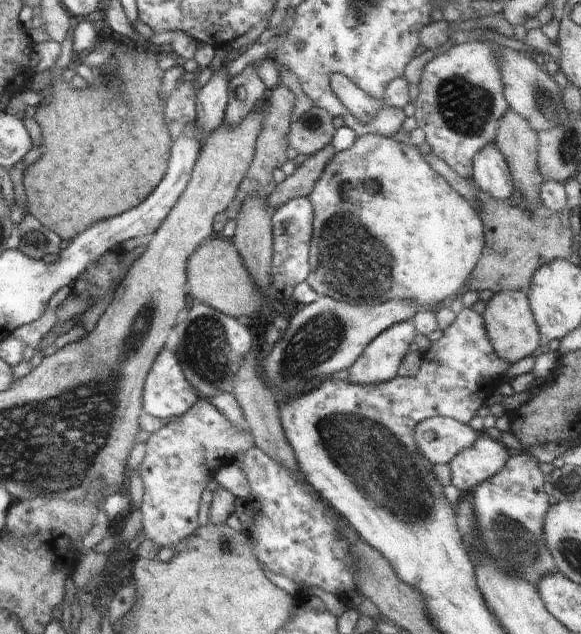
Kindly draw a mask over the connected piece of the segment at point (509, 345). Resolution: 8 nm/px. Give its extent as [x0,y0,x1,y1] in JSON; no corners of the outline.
[484,291,540,364]

